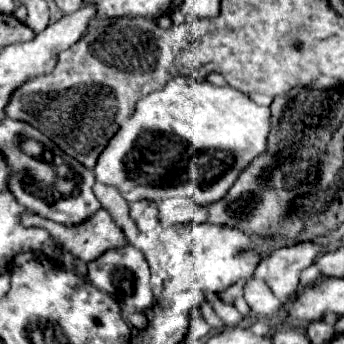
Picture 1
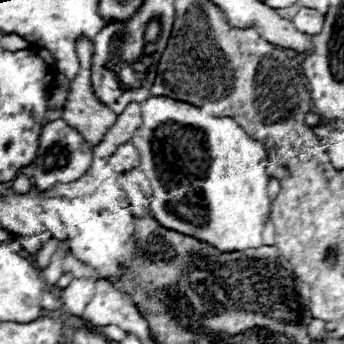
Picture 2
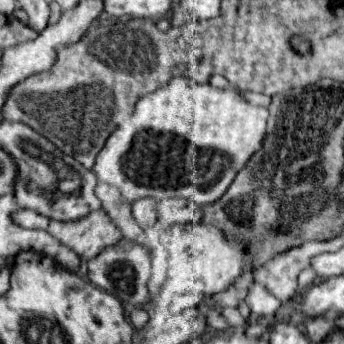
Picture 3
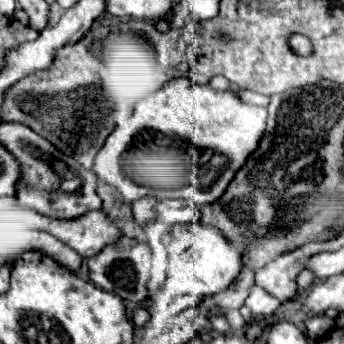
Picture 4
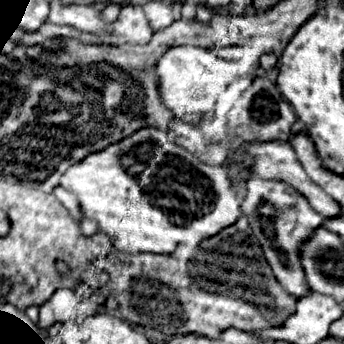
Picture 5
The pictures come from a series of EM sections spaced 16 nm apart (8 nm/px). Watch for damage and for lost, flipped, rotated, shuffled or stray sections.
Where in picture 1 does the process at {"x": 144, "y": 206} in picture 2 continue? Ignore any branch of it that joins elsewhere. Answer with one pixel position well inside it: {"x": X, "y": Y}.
{"x": 176, "y": 211}

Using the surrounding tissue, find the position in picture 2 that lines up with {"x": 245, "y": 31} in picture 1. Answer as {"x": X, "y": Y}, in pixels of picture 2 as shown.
{"x": 329, "y": 199}

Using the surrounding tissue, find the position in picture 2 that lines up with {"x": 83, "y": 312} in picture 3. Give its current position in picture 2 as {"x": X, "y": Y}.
{"x": 12, "y": 129}

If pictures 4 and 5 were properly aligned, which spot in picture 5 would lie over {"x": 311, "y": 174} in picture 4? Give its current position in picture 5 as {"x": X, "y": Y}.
{"x": 51, "y": 103}

